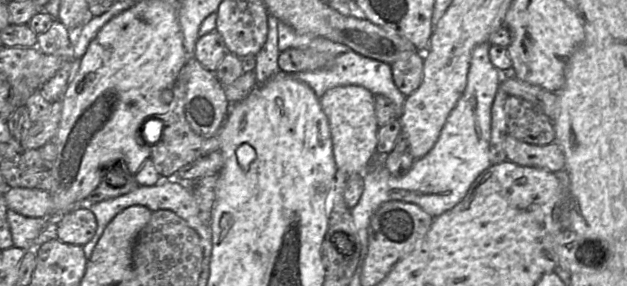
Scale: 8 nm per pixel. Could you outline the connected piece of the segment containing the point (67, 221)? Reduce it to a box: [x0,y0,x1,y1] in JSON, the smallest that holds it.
[56,207,97,246]

